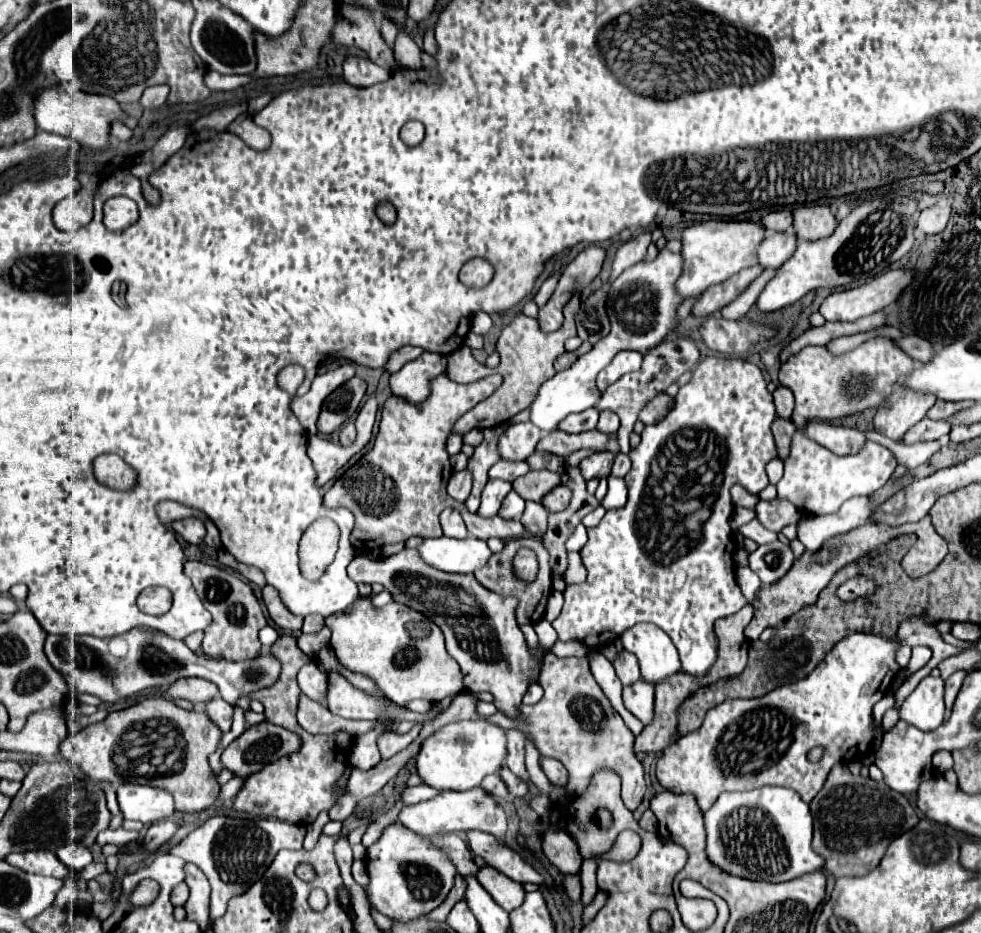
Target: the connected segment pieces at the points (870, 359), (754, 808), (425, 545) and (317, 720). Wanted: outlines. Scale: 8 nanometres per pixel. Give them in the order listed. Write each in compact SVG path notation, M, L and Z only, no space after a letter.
M875 337L837 357L831 355L825 345L805 347L781 365L779 381L795 395L791 421L801 429L811 419L837 419L867 407L877 407L893 391L893 385L913 369L915 361L897 349L891 339Z
M761 787L719 795L715 805L705 811L705 829L711 863L729 875L751 881L781 883L825 865L825 859L811 847L813 817L809 805L787 787Z
M475 537L423 539L417 551L427 565L445 573L473 573L491 557L487 543Z
M301 693L299 709L297 709L297 721L299 725L309 733L335 733L335 731L347 731L349 735L365 735L371 729L377 729L375 721L347 721L343 717L337 717L329 713L329 709L321 703L311 701L305 693Z

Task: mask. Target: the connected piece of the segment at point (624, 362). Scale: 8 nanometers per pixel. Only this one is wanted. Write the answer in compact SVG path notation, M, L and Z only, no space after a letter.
M619 351L613 361L597 375L596 385L599 391L605 391L611 383L615 383L621 375L637 371L641 367L643 355L639 351Z

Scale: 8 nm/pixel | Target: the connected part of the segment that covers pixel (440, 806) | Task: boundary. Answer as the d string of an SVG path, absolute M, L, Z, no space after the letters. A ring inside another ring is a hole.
M479 787L469 789L469 791L441 791L431 801L421 801L417 805L403 805L403 809L397 815L397 821L403 823L407 829L415 831L417 835L423 835L423 837L477 829L477 831L491 833L497 839L503 839L505 829L507 829L503 809L499 805L495 805L493 797Z

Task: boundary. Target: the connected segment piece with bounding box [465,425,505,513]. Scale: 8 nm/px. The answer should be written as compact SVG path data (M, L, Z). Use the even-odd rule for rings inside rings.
M497 425L491 429L485 429L483 435L483 443L479 447L475 447L473 457L467 463L467 471L471 471L473 475L473 489L471 495L467 497L465 505L471 513L475 513L479 509L479 499L481 499L481 491L487 483L487 471L491 469L491 465L495 465L499 461L499 453L497 453L497 439L499 435L505 431L505 425Z

